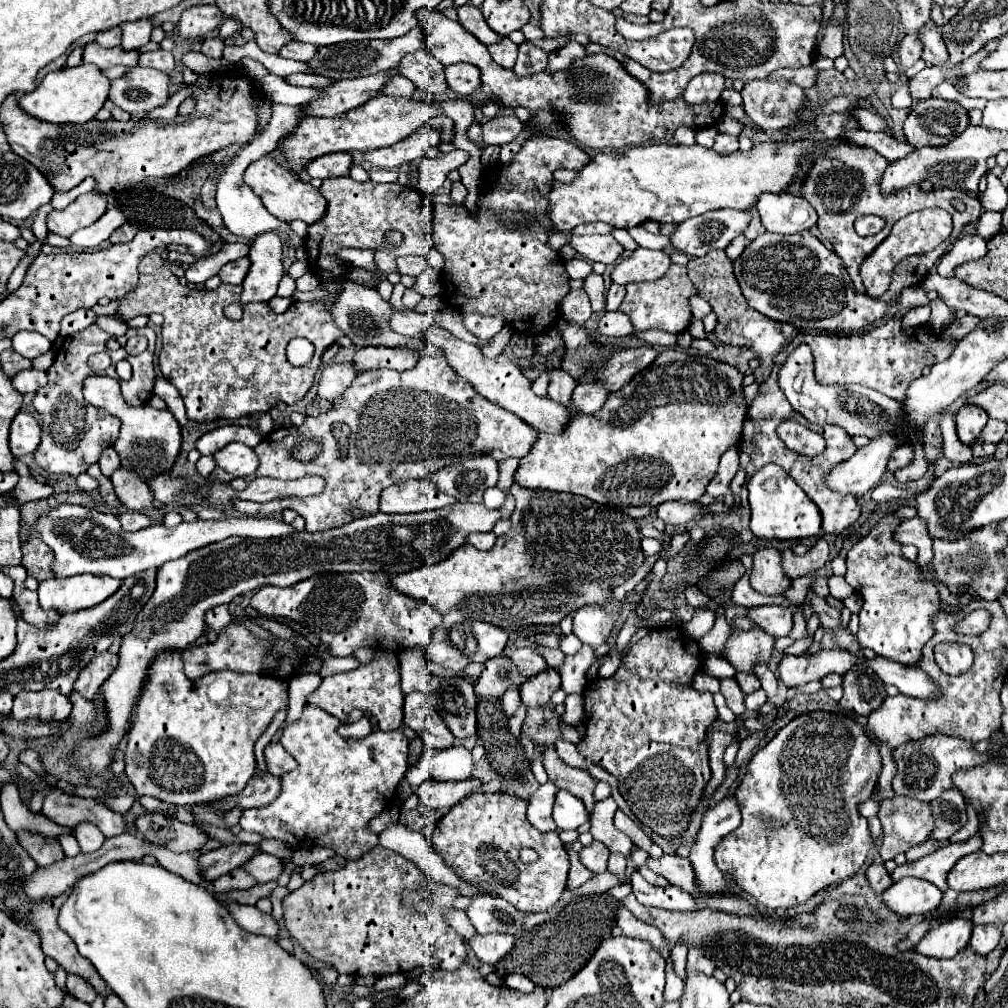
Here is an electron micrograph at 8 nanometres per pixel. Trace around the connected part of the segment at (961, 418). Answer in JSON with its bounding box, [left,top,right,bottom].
[955,405,987,443]

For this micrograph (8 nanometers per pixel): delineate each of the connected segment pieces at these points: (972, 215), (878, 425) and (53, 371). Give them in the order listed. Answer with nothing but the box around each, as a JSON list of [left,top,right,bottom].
[[801,113,981,301],[779,345,909,439],[33,325,119,475]]

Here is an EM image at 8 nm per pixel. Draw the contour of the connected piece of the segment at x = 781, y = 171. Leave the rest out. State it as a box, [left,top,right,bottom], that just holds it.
[547,141,815,231]

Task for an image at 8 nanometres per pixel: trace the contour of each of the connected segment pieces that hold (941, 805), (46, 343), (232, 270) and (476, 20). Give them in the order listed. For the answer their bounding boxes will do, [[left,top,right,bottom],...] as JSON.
[[931,789,967,841],[11,331,51,359],[219,257,251,285],[457,5,503,45]]

